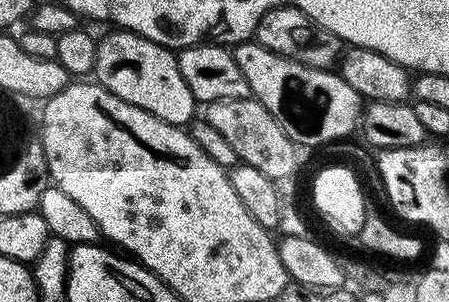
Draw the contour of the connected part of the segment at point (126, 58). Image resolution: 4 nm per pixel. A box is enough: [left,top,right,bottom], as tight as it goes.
[93,30,197,126]

